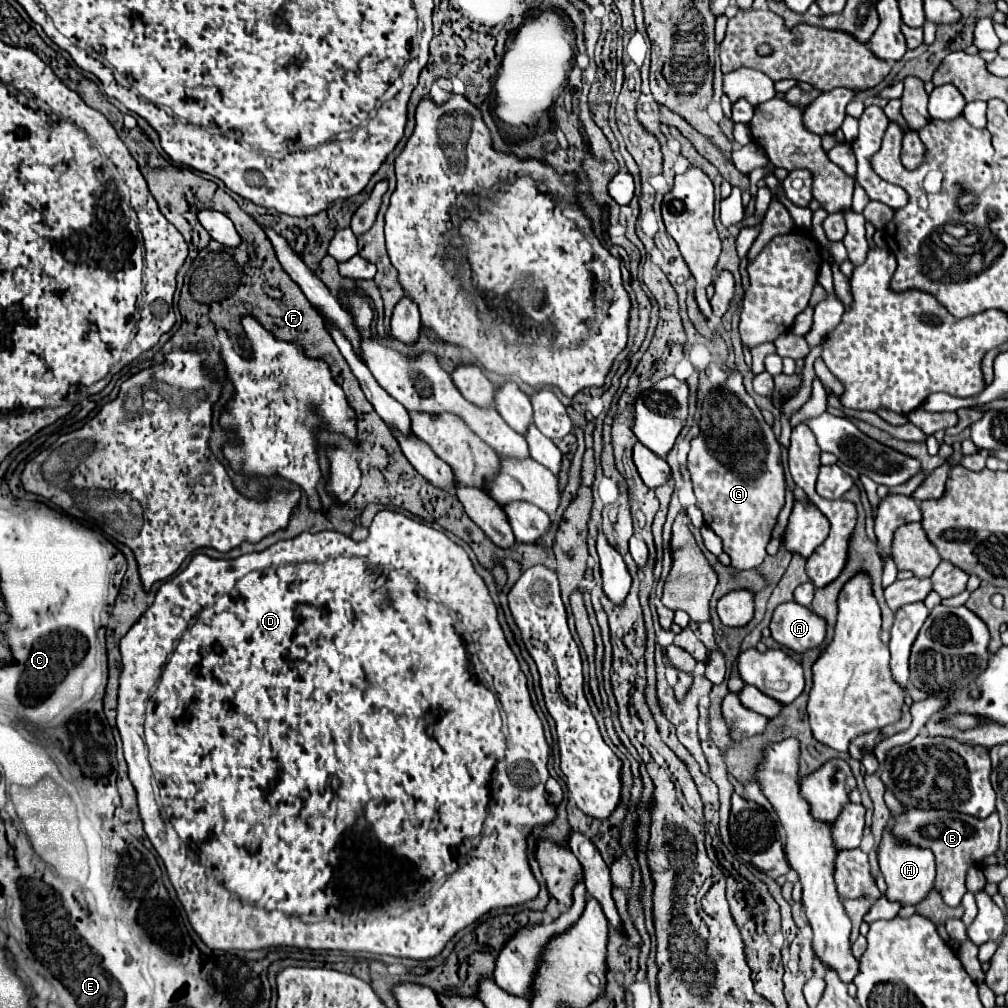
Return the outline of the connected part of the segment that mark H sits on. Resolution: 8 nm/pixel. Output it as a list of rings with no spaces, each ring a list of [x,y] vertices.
[[[887,826],[883,830],[883,838],[881,838],[877,856],[879,856],[879,868],[881,868],[883,878],[887,882],[885,896],[889,900],[897,900],[901,904],[917,904],[933,888],[933,880],[935,880],[935,858],[933,858],[933,852],[927,850],[927,848],[921,848],[917,844],[911,844],[907,840],[899,840],[893,834],[891,826]]]

